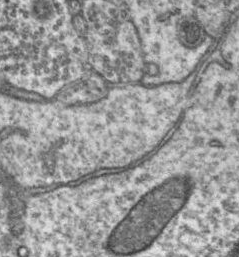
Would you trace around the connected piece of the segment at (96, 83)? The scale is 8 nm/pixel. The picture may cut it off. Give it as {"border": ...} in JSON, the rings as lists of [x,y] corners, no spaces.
{"border":[[[91,71],[86,76],[64,87],[54,101],[67,106],[95,104],[107,97],[111,86],[97,72]]]}

